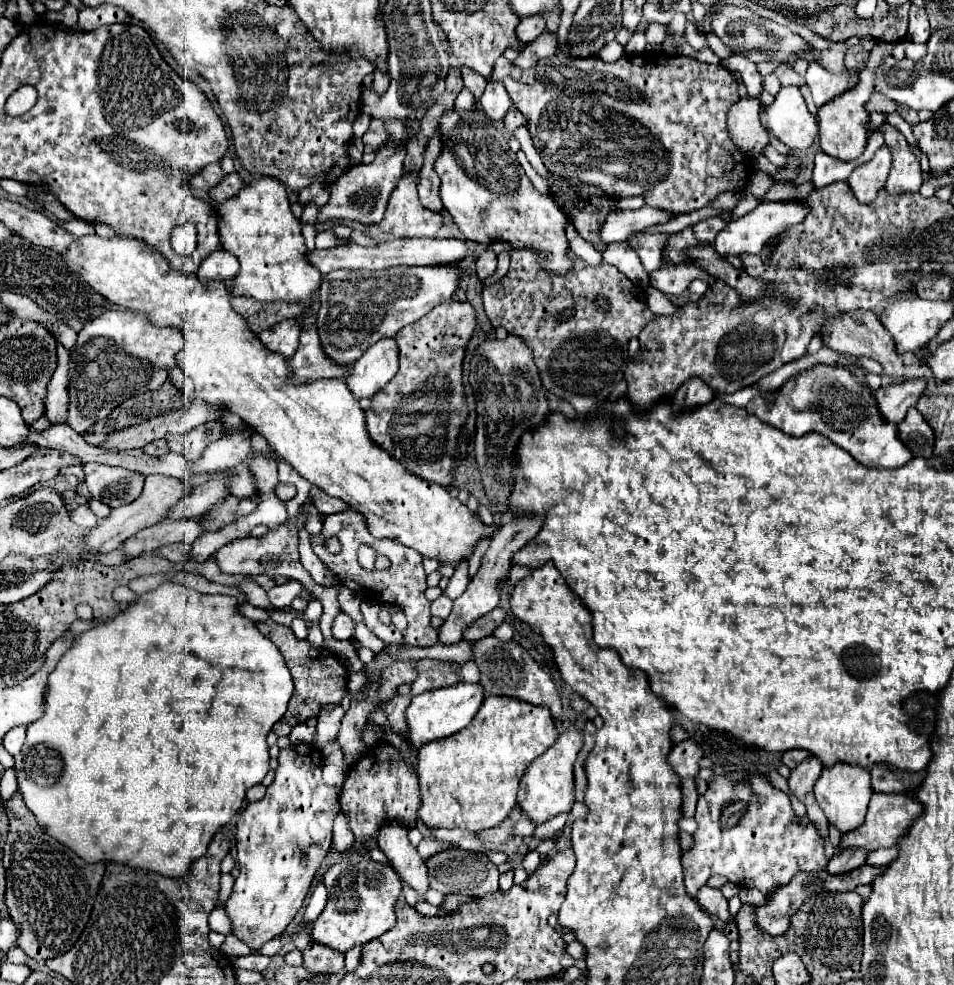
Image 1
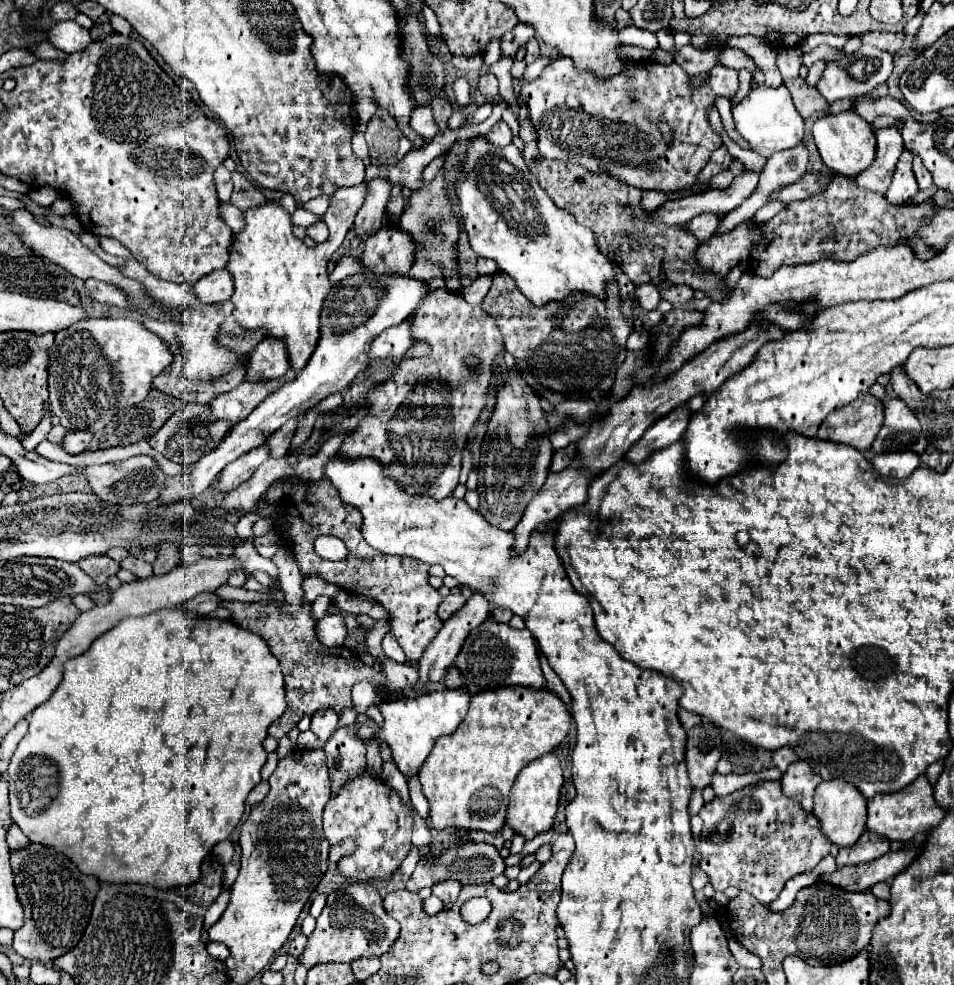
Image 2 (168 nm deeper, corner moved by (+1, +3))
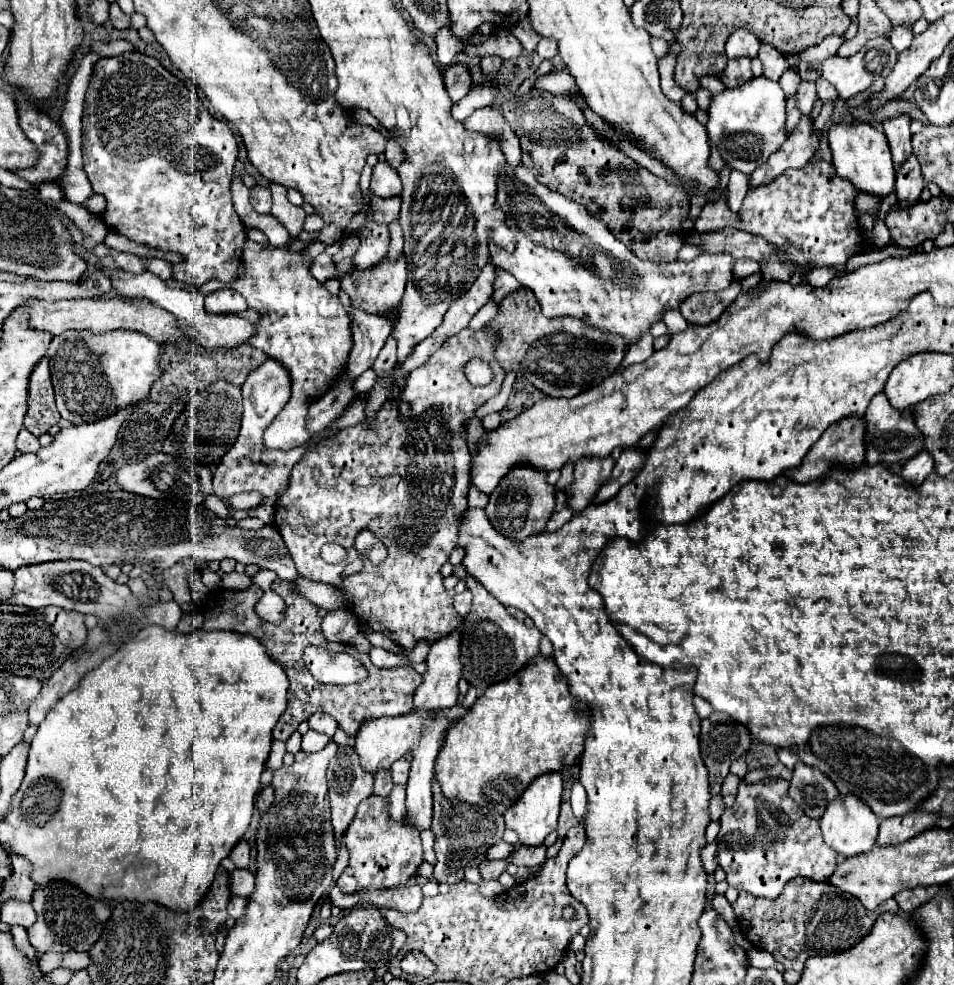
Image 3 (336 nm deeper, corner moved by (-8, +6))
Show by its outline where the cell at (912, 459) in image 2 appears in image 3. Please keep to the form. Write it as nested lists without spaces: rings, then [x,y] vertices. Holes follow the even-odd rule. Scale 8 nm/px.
[[[922,450],[918,456],[910,458],[910,460],[902,466],[900,476],[902,476],[906,482],[910,482],[912,486],[918,486],[918,484],[922,484],[922,480],[924,480],[932,470],[934,470],[934,460],[932,460],[932,456],[930,456],[926,450]]]

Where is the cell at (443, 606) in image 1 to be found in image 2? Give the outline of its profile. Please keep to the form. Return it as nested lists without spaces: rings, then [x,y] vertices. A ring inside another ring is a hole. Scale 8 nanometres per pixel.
[[[447,595],[445,599],[443,599],[443,603],[439,605],[439,617],[443,619],[443,621],[447,621],[455,611],[459,611],[463,605],[465,605],[465,597],[463,595]]]

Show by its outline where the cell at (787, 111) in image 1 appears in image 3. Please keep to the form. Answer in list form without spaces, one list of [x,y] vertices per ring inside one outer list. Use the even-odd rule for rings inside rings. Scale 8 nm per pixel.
[[[760,76],[742,84],[742,88],[726,88],[722,94],[712,96],[708,108],[708,138],[720,150],[724,164],[750,174],[764,164],[774,152],[782,148],[788,138],[786,132],[786,96],[778,82]]]

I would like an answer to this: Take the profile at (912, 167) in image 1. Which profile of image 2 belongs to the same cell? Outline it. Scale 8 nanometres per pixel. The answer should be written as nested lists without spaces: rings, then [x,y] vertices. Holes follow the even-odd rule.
[[[903,151],[901,159],[897,163],[895,175],[893,175],[893,183],[885,195],[889,199],[889,203],[895,203],[895,205],[907,203],[919,191],[915,175],[911,171],[911,161],[913,161],[913,155],[909,151]]]

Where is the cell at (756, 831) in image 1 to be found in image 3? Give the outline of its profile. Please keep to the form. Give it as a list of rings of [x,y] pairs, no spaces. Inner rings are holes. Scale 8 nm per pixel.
[[[772,778],[764,784],[740,782],[734,806],[726,808],[718,822],[718,866],[726,872],[726,882],[736,890],[774,900],[782,894],[788,880],[802,876],[822,882],[836,868],[838,852],[824,844],[818,820],[808,818],[790,800],[786,780]],[[784,818],[788,818],[788,826],[784,826]]]

